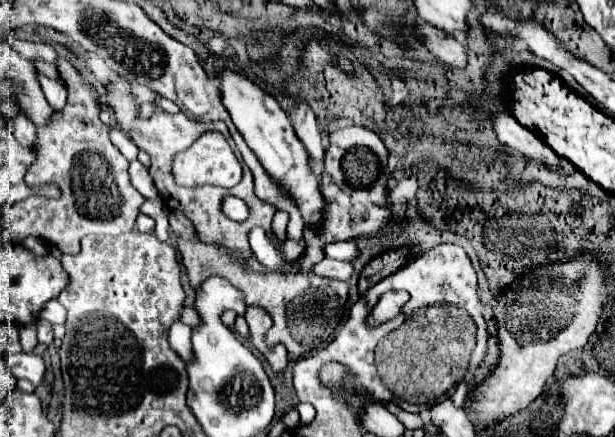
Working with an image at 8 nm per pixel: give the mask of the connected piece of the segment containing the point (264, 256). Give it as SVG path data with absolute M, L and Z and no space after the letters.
M260 226L250 230L248 242L250 242L250 248L252 248L252 252L257 256L259 262L276 272L292 272L298 264L296 260L292 260L292 262L286 260L284 252L274 242L274 238L266 230L260 230Z

